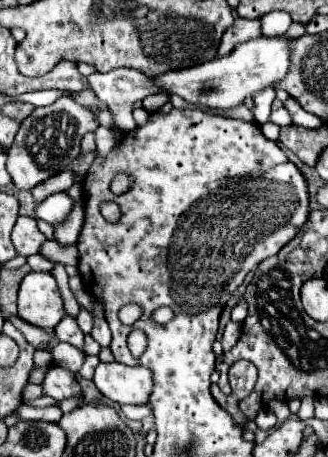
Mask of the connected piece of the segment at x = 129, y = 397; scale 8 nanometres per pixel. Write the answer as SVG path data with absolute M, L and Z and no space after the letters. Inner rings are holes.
M100 362L94 372L94 384L112 402L146 404L152 392L152 372L144 366Z

